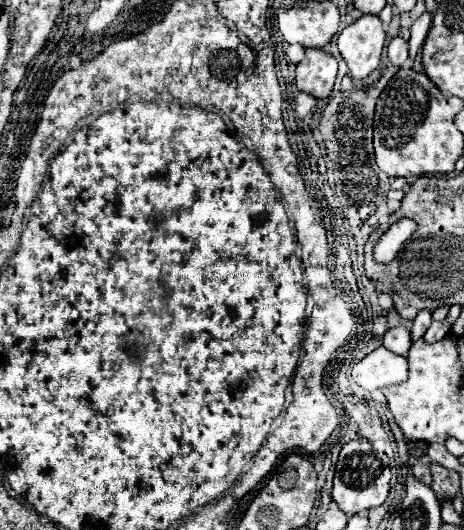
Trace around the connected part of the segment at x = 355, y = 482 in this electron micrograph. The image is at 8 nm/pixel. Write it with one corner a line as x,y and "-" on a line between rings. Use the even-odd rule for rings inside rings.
364,438
352,440
342,446
334,474
334,490
332,490
332,498
342,512
358,514
360,510
384,504
388,498
388,484
390,484
390,462
386,454
376,452
372,444

